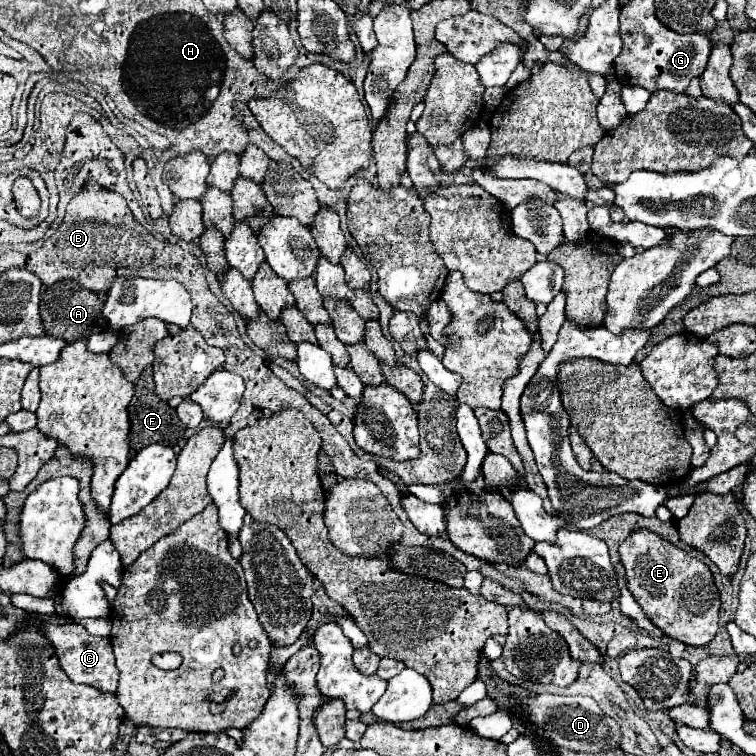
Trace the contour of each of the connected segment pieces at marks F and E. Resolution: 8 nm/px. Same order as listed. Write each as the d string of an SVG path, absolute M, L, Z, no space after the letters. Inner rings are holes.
M148 365L142 371L140 379L134 383L134 397L130 401L128 411L130 411L130 423L132 423L132 435L130 435L132 451L138 451L140 447L146 447L150 443L160 443L160 445L176 447L182 441L186 427L180 423L180 419L174 413L174 409L170 409L166 401L156 397L154 381L152 381L152 365Z
M634 529L618 547L620 561L626 569L626 583L638 605L642 607L644 615L670 639L686 643L686 645L706 645L710 643L718 633L718 609L720 609L720 595L712 579L712 571L708 565L692 555L688 555L684 549L674 547L670 541L662 539L658 533L650 529Z

